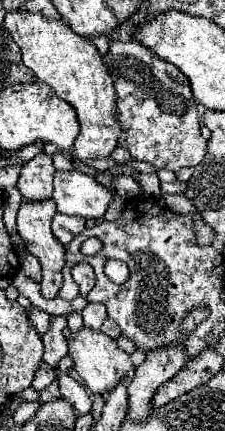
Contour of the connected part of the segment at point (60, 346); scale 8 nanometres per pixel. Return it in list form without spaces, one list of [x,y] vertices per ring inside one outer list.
[[[51,317],[51,329],[41,337],[45,343],[45,363],[55,367],[69,351],[69,343],[63,335],[63,329],[67,327],[65,317]]]

